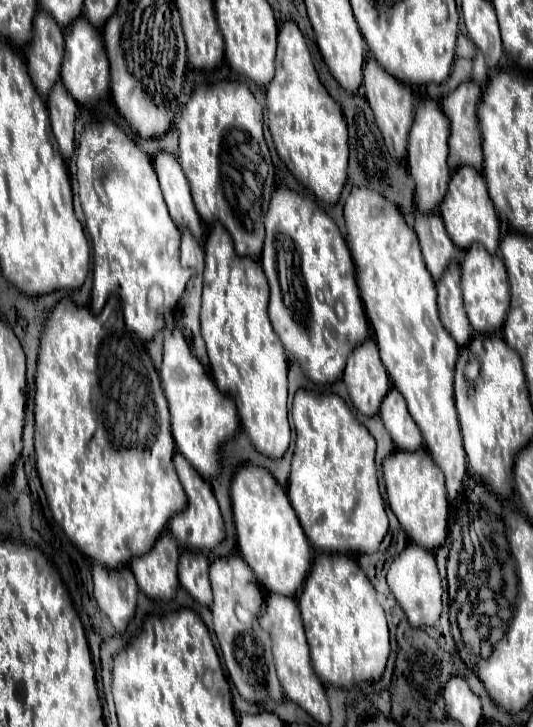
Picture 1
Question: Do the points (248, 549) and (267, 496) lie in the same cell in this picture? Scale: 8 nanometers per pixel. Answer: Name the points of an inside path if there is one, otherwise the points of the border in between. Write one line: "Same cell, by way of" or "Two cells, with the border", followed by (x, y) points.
Same cell, by way of (260, 522)

